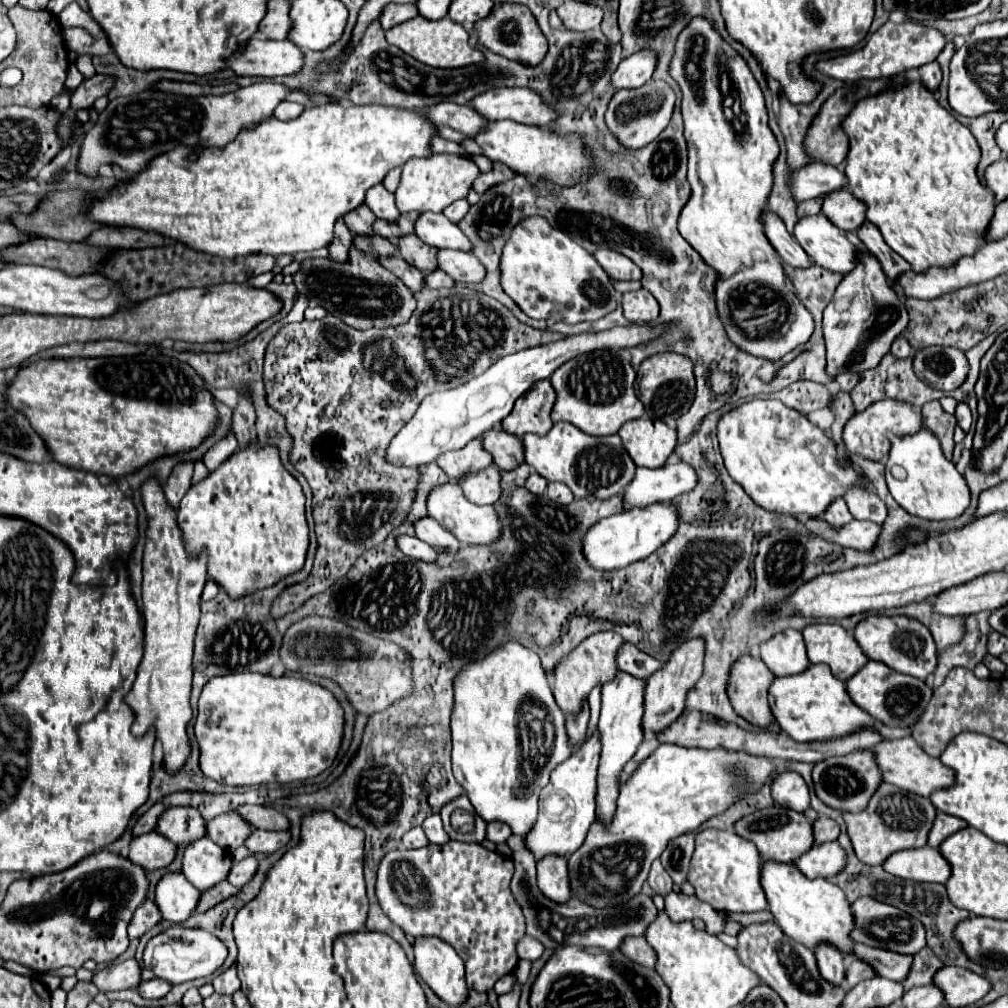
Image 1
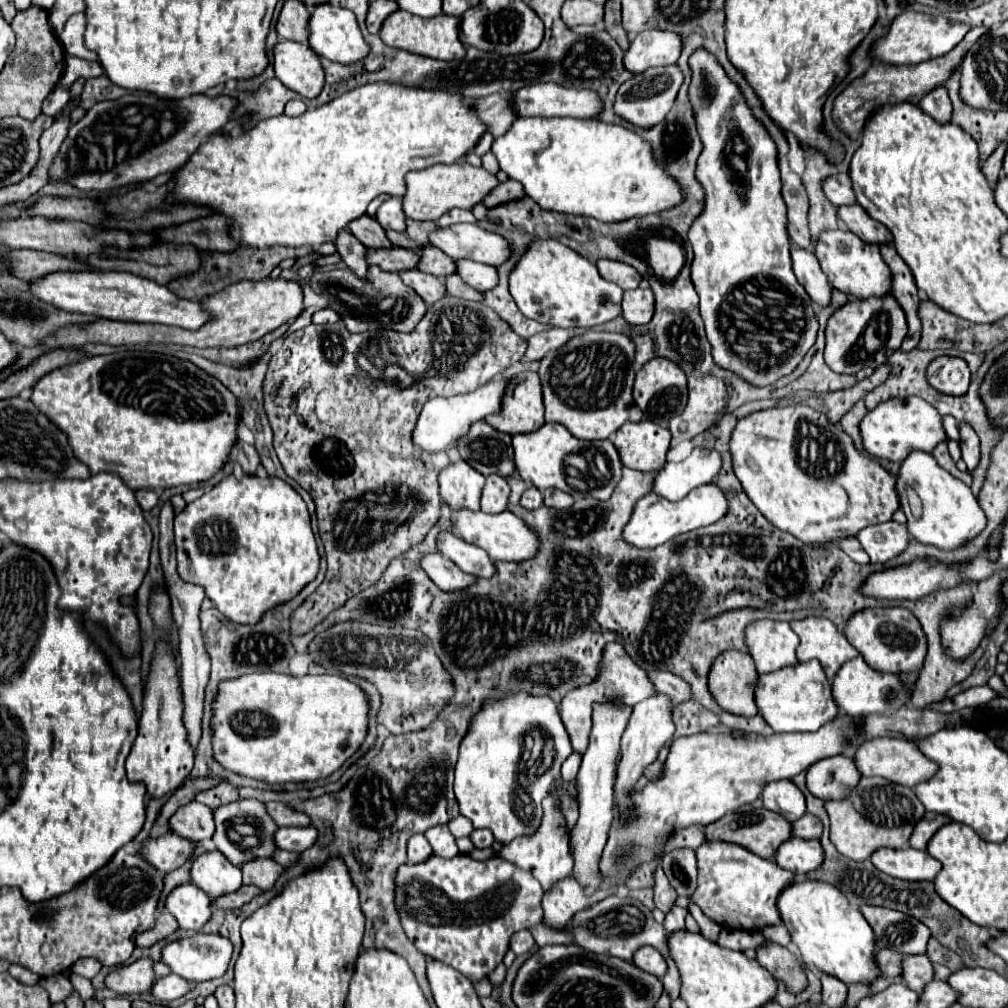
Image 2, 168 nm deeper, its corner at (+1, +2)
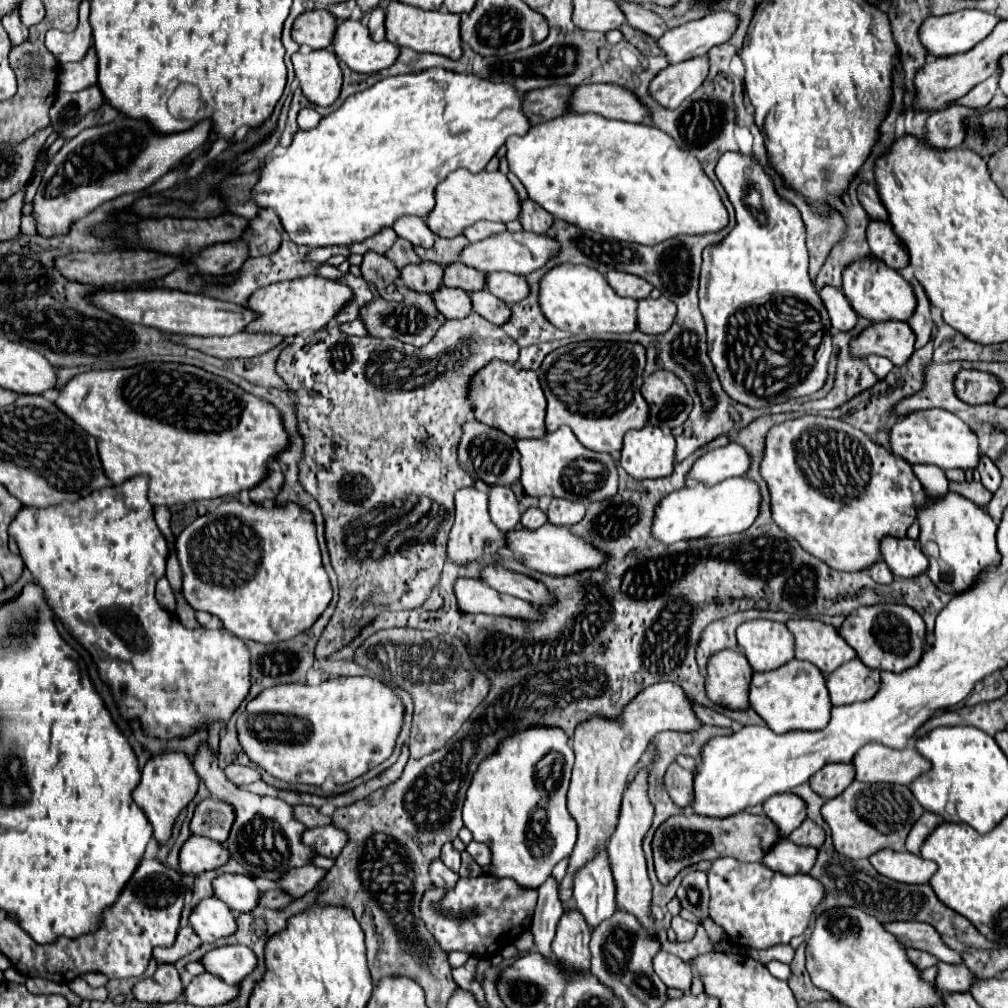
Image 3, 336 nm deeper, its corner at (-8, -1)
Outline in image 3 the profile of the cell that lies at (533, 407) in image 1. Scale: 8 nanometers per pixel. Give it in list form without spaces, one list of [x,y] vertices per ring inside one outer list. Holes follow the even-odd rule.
[[[493,360],[483,368],[481,376],[471,384],[471,400],[475,404],[475,416],[487,426],[493,426],[507,436],[519,438],[541,438],[547,434],[545,428],[545,394],[539,384],[539,376],[533,370],[519,370],[513,364]]]

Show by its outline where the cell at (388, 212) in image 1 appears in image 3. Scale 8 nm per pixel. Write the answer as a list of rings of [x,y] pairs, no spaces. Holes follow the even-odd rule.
[[[401,216],[401,218],[397,218],[395,224],[393,224],[393,230],[397,232],[397,236],[407,238],[415,246],[431,248],[433,242],[435,242],[433,232],[427,228],[423,218],[419,218],[419,216]]]

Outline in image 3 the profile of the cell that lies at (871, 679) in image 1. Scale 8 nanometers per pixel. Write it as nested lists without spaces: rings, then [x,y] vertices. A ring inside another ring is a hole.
[[[853,658],[827,678],[827,688],[833,706],[871,700],[881,688],[881,674],[867,668],[861,658]]]

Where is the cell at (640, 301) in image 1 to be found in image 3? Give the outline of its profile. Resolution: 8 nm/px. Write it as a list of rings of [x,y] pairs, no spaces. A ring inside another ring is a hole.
[[[661,296],[657,300],[645,298],[639,300],[639,312],[637,312],[637,328],[645,334],[661,334],[667,332],[667,328],[673,324],[675,318],[675,304],[671,304],[669,298]]]

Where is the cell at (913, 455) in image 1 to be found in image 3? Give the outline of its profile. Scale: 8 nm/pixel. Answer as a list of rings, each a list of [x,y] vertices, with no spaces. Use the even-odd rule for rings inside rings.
[[[949,490],[947,496],[939,498],[927,496],[927,500],[917,510],[917,522],[921,528],[919,544],[923,554],[929,558],[927,574],[937,584],[937,588],[943,588],[943,592],[955,594],[963,588],[969,588],[983,568],[999,562],[995,544],[997,524],[981,506],[957,492]]]

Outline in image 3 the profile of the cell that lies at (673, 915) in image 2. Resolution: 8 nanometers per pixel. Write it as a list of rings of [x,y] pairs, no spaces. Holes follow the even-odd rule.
[[[673,916],[673,920],[671,920],[671,928],[675,930],[677,940],[681,940],[681,942],[693,938],[693,934],[695,934],[695,926],[693,926],[693,922],[683,920],[681,916]]]

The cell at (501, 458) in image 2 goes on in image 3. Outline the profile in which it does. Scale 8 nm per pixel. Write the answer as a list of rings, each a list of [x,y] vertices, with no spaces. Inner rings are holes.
[[[471,420],[463,426],[463,436],[459,442],[459,464],[475,480],[483,480],[489,486],[495,486],[495,484],[511,486],[521,476],[519,452],[515,448],[515,440],[511,436],[499,432],[497,428],[491,428],[479,420]]]

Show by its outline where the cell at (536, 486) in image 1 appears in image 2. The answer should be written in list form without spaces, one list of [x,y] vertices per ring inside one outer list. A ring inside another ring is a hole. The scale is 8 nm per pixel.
[[[530,487],[524,495],[522,495],[522,499],[520,499],[520,505],[524,507],[524,509],[538,509],[540,505],[542,505],[542,493],[536,489],[536,487]]]

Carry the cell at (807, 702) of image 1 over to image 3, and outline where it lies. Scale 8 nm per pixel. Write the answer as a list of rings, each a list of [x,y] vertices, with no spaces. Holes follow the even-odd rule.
[[[791,660],[791,664],[771,672],[753,674],[749,700],[751,708],[777,734],[785,734],[791,730],[821,730],[829,724],[833,708],[823,672],[819,672],[819,668],[815,668],[811,662],[801,660]]]

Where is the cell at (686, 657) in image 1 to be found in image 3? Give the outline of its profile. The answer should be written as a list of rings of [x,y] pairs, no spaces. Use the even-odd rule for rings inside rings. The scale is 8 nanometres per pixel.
[[[643,766],[633,776],[629,786],[625,788],[621,810],[619,810],[619,822],[617,822],[613,836],[609,838],[607,852],[611,858],[611,870],[613,870],[613,878],[615,878],[615,886],[617,886],[617,908],[643,918],[643,926],[647,930],[651,930],[653,934],[657,934],[657,930],[651,922],[651,908],[649,908],[649,904],[651,904],[651,882],[647,876],[647,862],[645,862],[645,854],[643,854],[643,838],[649,832],[653,816],[655,816],[655,808],[647,796],[649,772],[651,772],[649,766]]]

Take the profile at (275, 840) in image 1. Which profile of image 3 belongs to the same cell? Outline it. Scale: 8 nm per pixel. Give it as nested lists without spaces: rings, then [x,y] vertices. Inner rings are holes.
[[[333,824],[303,832],[303,844],[309,846],[313,852],[327,856],[327,858],[339,856],[345,842],[347,842],[347,836],[343,836],[343,830],[335,828]]]

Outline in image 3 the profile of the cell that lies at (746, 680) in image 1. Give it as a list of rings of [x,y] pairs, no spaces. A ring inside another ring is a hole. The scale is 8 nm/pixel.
[[[721,650],[707,666],[707,696],[729,710],[749,708],[749,686],[753,668],[739,650]]]

